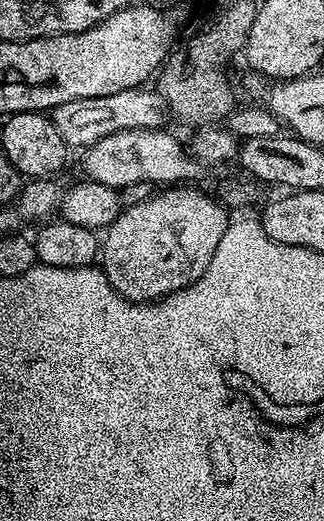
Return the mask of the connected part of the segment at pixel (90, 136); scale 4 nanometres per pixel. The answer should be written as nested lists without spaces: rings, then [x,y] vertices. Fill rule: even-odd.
[[[143,87],[113,93],[111,97],[87,97],[79,101],[67,101],[54,107],[51,118],[55,129],[70,148],[86,149],[108,134],[126,131],[129,128],[159,129],[163,121],[163,103],[151,91]]]

